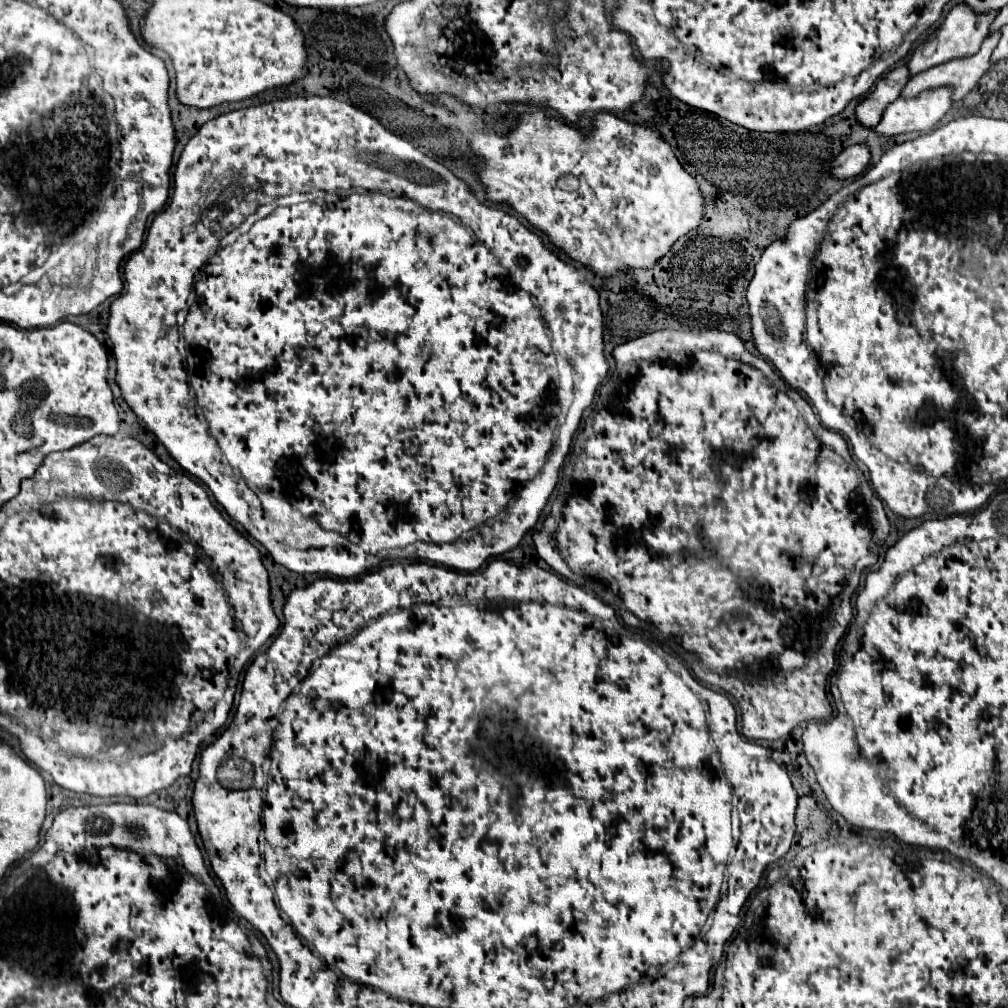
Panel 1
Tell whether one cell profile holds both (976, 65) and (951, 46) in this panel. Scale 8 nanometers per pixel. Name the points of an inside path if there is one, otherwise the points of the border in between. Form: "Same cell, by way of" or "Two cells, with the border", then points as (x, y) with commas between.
Two cells, with the border (933, 67), (936, 67), (938, 64), (947, 63), (948, 60), (963, 59), (976, 55), (976, 52), (980, 51), (984, 38), (986, 38)

